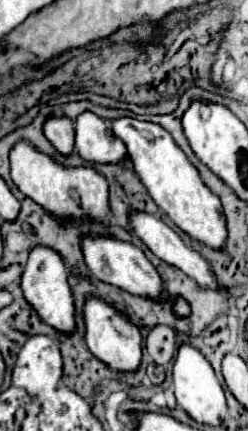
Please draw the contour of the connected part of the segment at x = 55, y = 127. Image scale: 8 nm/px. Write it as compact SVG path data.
M52 117L46 121L44 135L58 153L70 155L74 151L74 125L68 117Z

